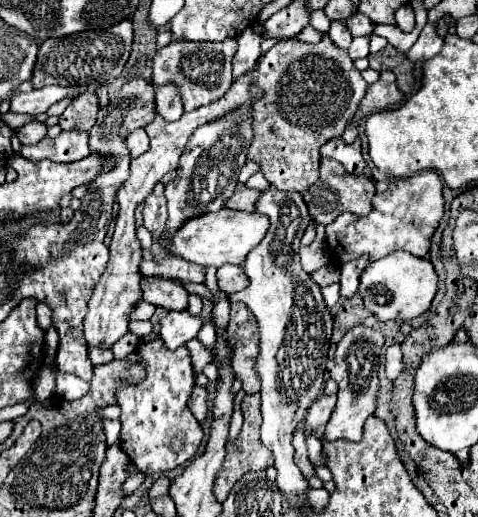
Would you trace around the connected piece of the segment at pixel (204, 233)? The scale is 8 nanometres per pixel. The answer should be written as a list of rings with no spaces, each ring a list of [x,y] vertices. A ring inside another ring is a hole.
[[[220,209],[216,213],[204,213],[200,217],[188,219],[172,239],[162,235],[158,239],[162,251],[168,251],[176,257],[182,257],[186,261],[192,261],[202,267],[222,267],[224,263],[240,265],[248,251],[256,247],[268,231],[268,217],[258,213],[246,213],[246,211],[232,211],[232,209]]]

